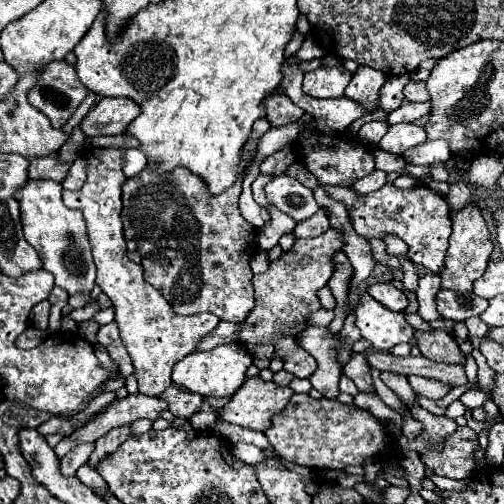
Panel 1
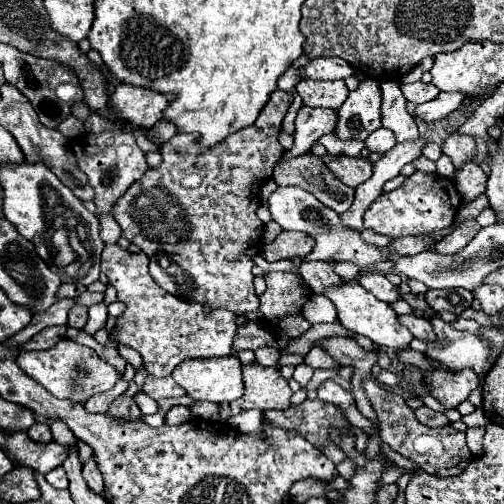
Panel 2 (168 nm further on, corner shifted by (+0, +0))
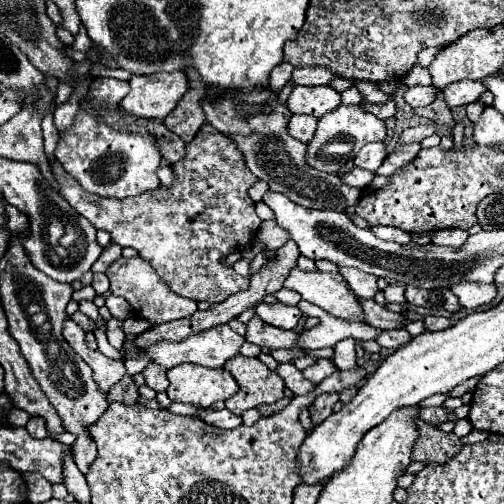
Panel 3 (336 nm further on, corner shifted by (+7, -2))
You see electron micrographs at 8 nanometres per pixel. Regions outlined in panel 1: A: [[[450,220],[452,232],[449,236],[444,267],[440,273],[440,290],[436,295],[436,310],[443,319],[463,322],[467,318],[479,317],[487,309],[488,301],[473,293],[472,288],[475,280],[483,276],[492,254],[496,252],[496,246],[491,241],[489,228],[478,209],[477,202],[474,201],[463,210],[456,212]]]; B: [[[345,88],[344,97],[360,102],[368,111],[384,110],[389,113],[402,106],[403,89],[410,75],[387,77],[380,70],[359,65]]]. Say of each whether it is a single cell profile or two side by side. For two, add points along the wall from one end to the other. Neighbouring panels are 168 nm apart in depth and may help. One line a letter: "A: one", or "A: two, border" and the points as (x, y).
A: two, border (440, 289), (463, 292), (471, 291)
B: two, border (388, 77), (378, 91), (378, 98), (375, 103), (376, 108)

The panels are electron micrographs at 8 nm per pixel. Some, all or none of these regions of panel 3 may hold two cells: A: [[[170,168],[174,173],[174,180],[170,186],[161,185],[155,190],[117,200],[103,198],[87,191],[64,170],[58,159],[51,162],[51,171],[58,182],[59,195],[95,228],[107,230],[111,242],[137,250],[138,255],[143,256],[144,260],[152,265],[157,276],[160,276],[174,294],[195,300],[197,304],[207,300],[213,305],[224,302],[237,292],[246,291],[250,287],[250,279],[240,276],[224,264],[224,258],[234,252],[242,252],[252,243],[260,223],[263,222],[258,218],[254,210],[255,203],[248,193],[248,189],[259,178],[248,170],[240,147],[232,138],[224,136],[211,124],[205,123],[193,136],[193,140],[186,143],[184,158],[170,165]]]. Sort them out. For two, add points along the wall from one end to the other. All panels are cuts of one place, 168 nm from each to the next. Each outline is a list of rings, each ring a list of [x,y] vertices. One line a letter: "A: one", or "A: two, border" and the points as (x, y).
A: one

